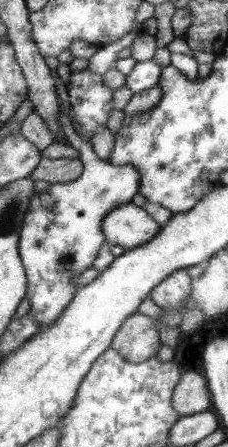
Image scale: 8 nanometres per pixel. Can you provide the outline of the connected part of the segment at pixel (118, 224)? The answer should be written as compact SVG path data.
M130 202L113 208L105 216L102 228L108 238L106 243L128 251L152 241L160 232L161 226L144 207Z

